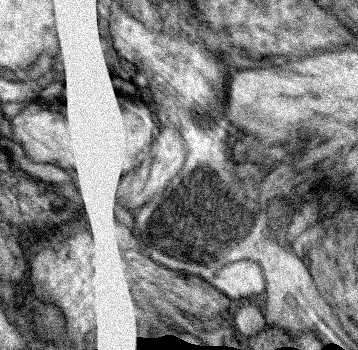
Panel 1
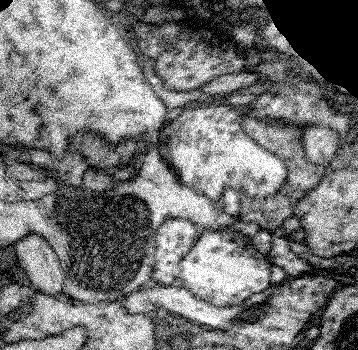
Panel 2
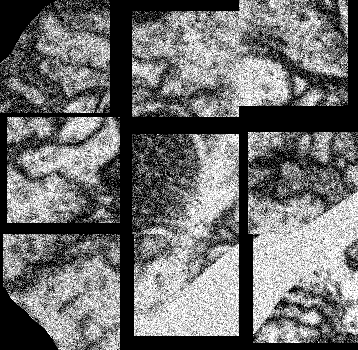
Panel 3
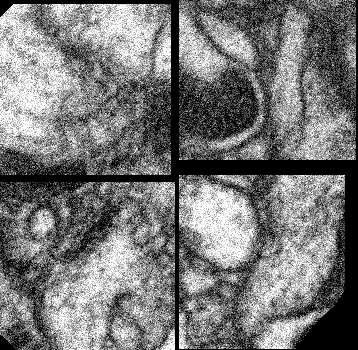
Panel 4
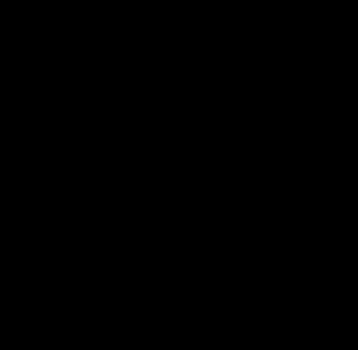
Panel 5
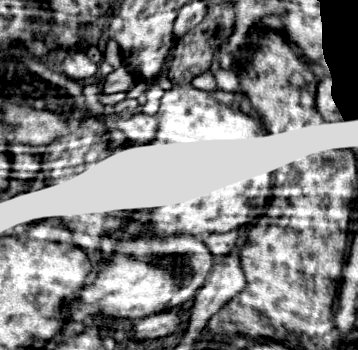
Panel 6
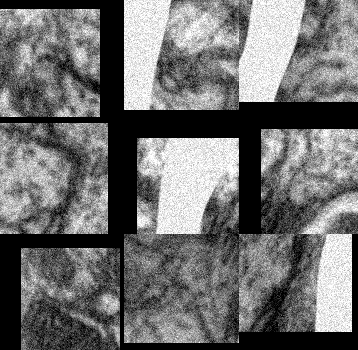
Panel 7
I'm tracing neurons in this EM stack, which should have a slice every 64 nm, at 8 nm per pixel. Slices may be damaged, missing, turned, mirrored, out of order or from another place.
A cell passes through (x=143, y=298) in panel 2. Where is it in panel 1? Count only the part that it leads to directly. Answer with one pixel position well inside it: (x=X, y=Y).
(x=122, y=237)

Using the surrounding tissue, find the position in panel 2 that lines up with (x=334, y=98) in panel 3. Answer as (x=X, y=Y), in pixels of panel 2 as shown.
(x=311, y=257)

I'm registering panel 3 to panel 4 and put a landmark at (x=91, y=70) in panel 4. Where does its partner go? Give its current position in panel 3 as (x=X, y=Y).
(x=81, y=250)

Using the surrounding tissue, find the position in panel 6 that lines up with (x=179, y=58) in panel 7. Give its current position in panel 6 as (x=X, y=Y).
(x=124, y=316)

